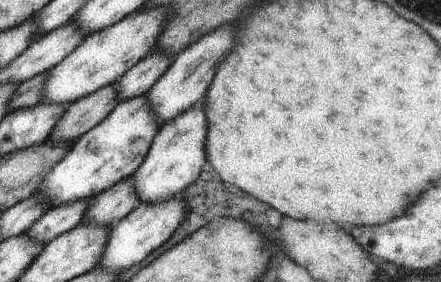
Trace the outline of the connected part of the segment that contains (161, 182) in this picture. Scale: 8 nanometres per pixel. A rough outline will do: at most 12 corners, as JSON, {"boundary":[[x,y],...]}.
{"boundary":[[202,106],[166,122],[131,182],[140,203],[164,203],[206,161]]}

